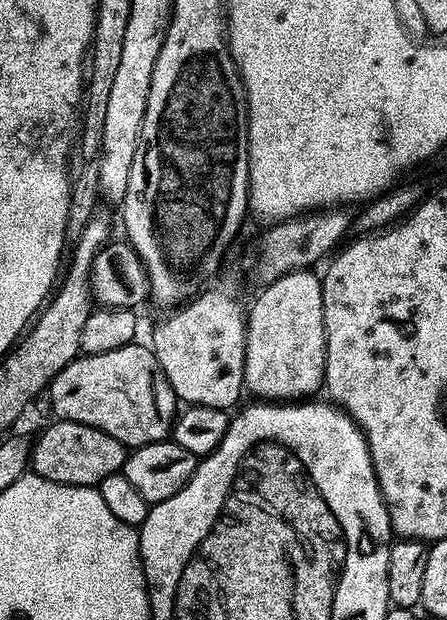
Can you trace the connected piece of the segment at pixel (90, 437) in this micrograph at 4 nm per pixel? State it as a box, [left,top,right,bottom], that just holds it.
[31,419,127,488]

